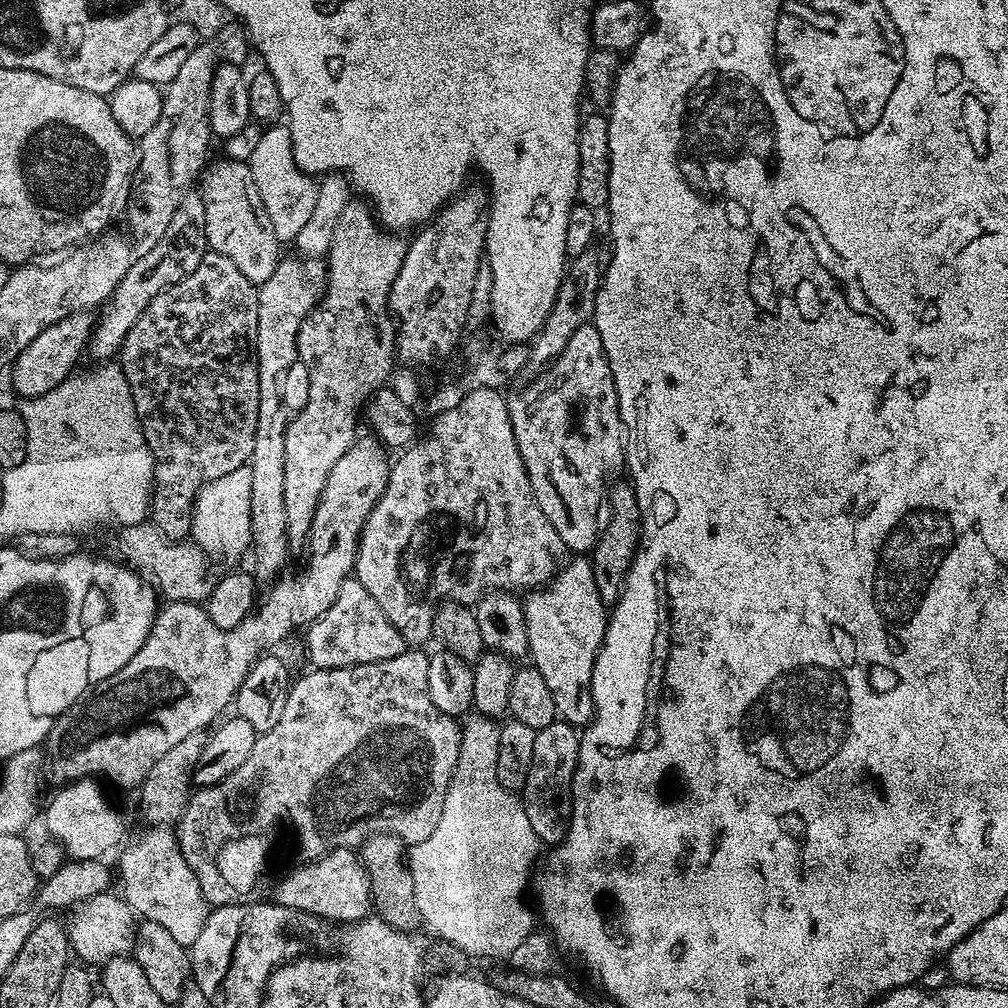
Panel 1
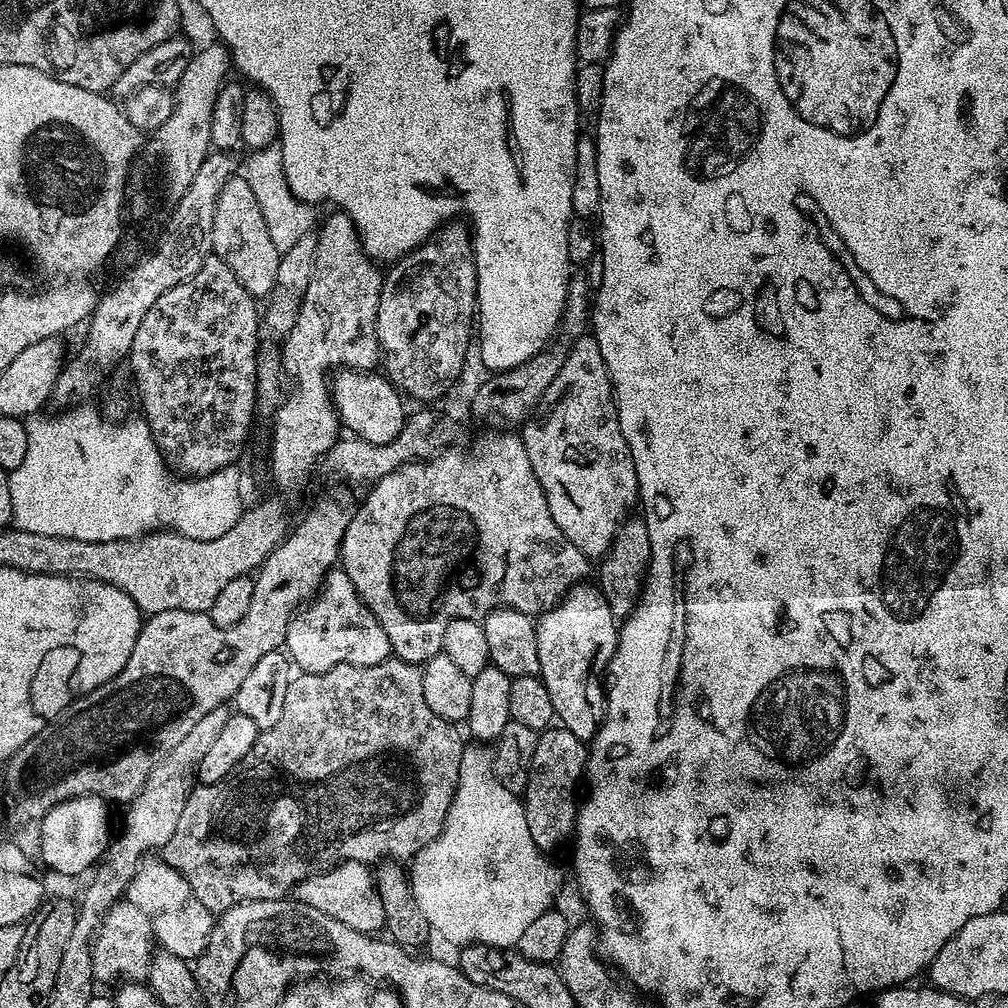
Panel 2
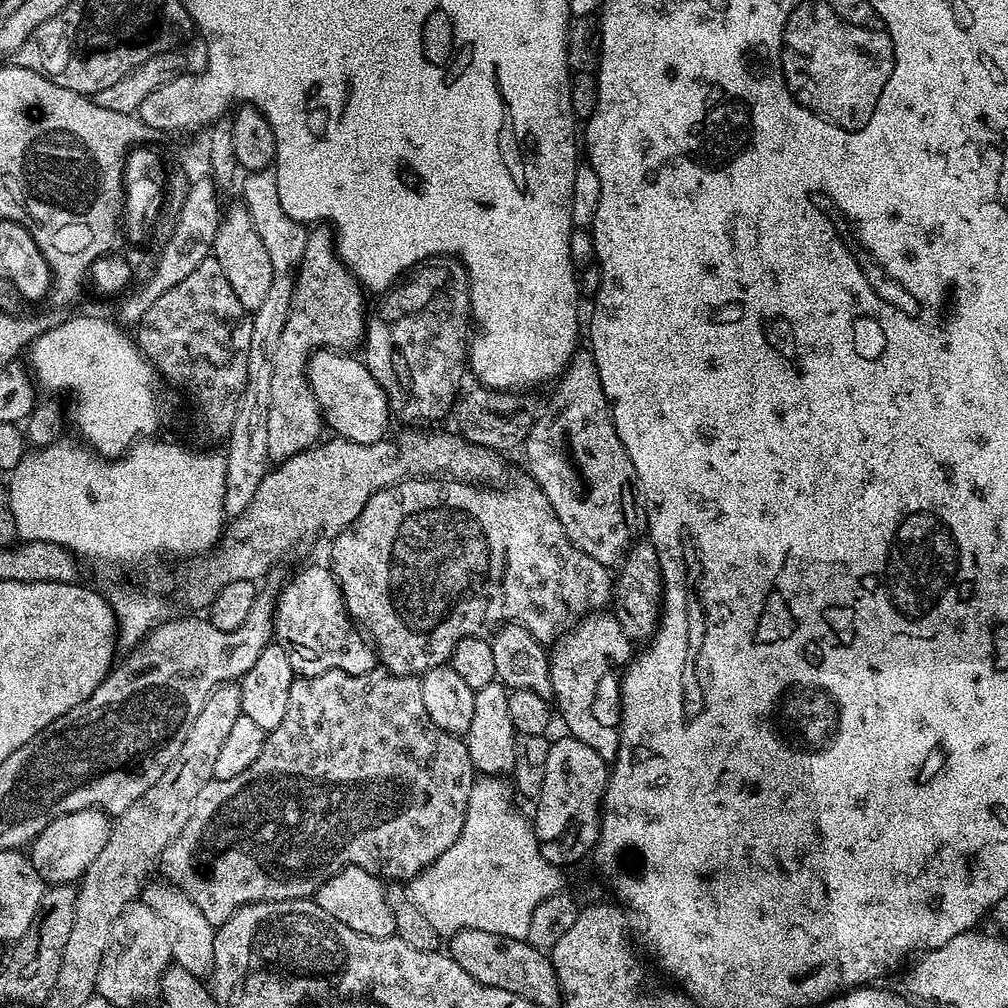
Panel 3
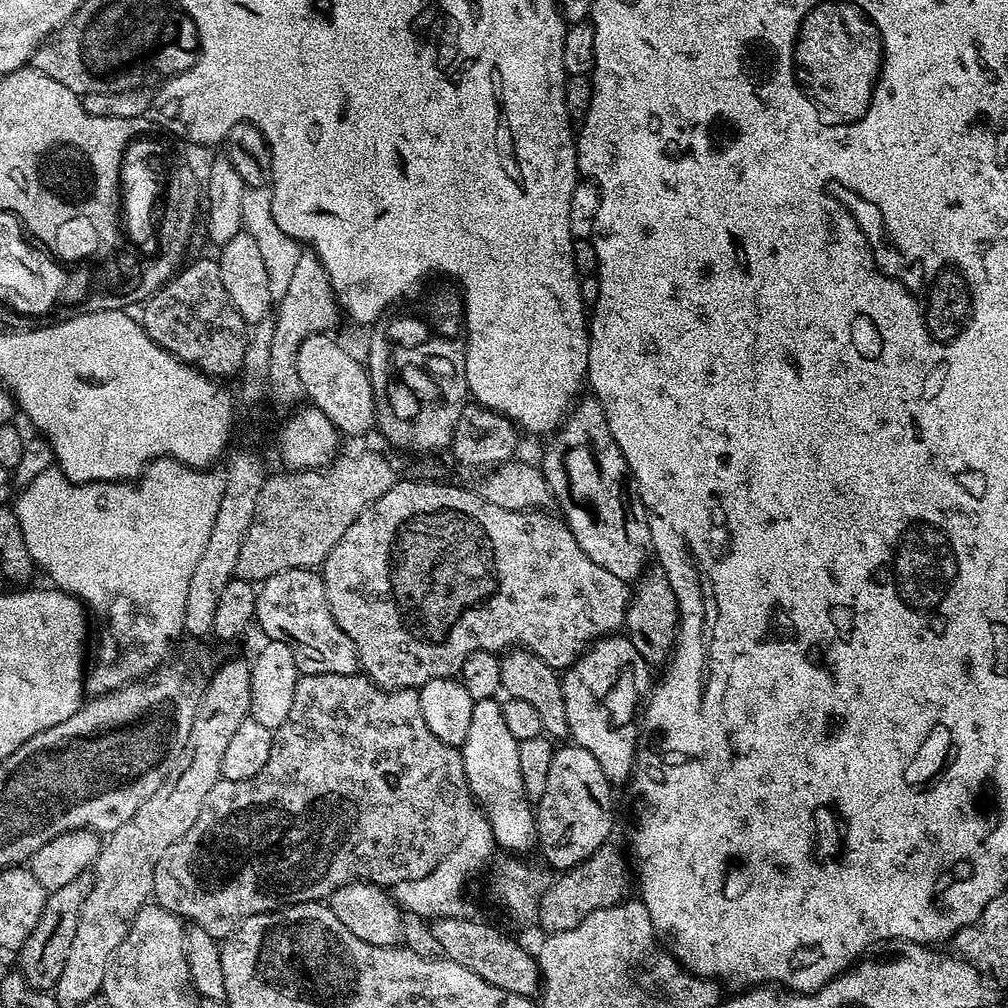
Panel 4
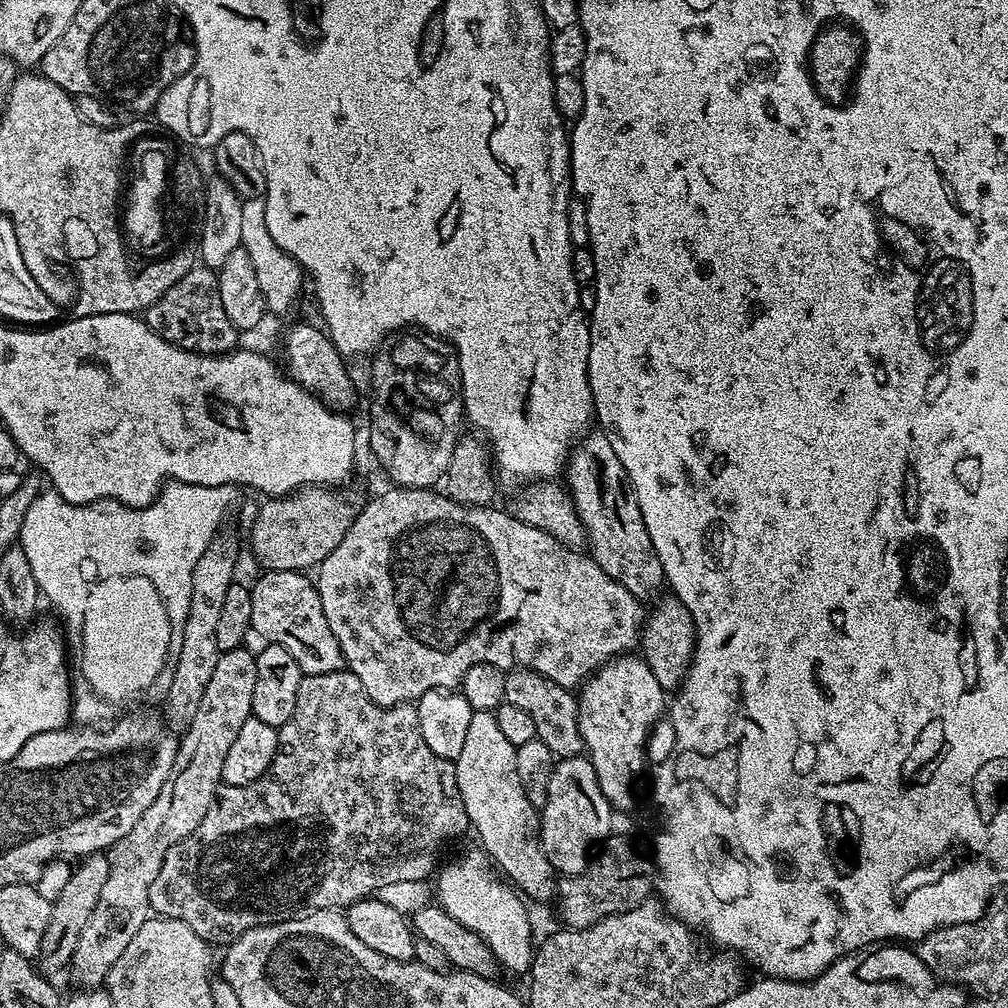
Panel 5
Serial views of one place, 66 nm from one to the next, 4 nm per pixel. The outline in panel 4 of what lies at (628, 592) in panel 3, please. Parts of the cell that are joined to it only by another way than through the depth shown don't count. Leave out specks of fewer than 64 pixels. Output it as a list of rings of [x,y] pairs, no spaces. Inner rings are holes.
[[[649,566],[635,581],[630,592],[623,631],[628,640],[634,642],[634,650],[638,650],[638,654],[642,654],[650,666],[667,665],[676,647],[676,633],[680,631],[680,611],[674,586],[670,586],[670,578],[663,568]]]

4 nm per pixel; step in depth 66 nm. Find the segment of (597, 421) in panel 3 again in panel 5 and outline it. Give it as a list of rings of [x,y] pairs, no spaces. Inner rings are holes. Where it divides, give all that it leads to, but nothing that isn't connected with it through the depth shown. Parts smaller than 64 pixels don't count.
[[[589,431],[583,437],[583,444],[584,472],[577,474],[570,488],[574,493],[578,518],[588,532],[590,555],[602,570],[606,570],[606,574],[610,574],[610,578],[624,584],[637,600],[647,601],[647,596],[655,597],[661,591],[659,588],[665,587],[666,581],[654,542],[650,542],[642,510],[638,510],[638,498],[628,483],[622,462],[618,462],[618,454],[614,454],[614,446],[610,446],[610,438],[606,438],[604,432]]]

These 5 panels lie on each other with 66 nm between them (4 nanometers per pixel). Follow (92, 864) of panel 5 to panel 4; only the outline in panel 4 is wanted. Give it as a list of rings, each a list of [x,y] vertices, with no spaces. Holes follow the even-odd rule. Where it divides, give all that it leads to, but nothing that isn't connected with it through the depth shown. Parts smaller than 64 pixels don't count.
[[[85,874],[74,878],[74,882],[58,886],[58,890],[47,893],[38,926],[34,926],[30,938],[18,949],[19,975],[23,976],[24,981],[32,988],[52,990],[55,989],[58,978],[62,978],[66,957],[70,954],[70,945],[74,943],[74,934],[78,934],[82,904],[86,902],[86,894],[90,894],[91,885],[92,876]]]

